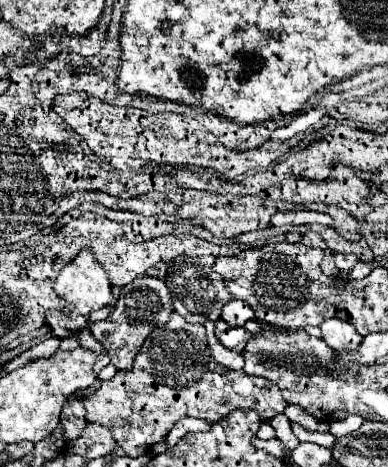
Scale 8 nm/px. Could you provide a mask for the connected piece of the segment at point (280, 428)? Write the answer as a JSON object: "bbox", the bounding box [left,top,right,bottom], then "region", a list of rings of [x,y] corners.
{"bbox":[269,415,300,449],"region":[[[279,415],[279,417],[271,419],[269,425],[273,427],[275,433],[277,433],[277,437],[283,442],[283,445],[287,445],[289,449],[295,449],[295,447],[299,445],[300,441],[293,435],[293,431],[291,431],[291,423],[287,421],[285,415]]]}

